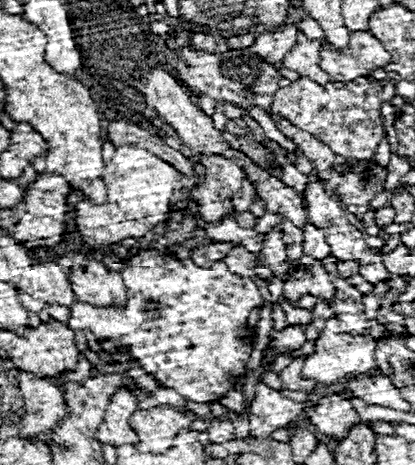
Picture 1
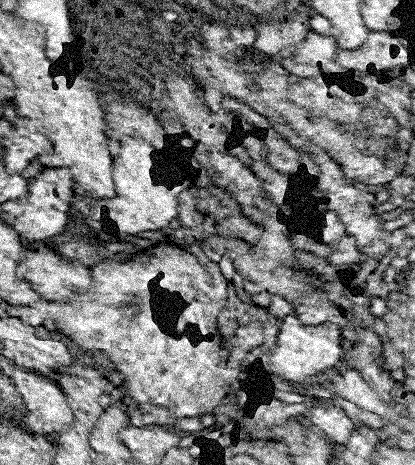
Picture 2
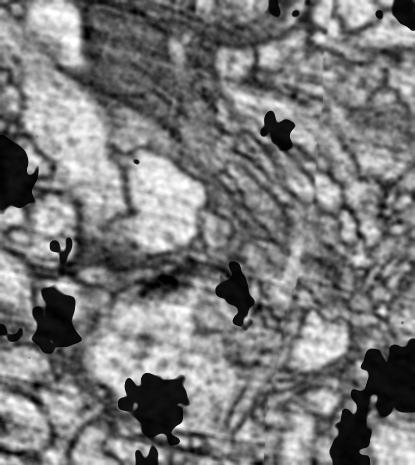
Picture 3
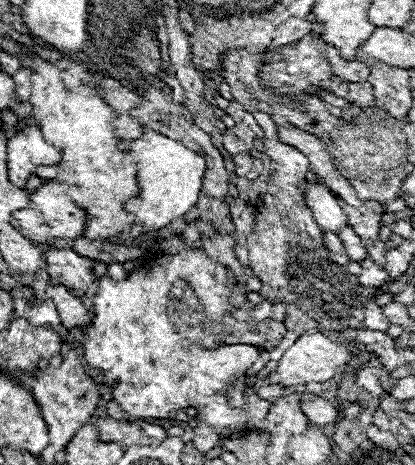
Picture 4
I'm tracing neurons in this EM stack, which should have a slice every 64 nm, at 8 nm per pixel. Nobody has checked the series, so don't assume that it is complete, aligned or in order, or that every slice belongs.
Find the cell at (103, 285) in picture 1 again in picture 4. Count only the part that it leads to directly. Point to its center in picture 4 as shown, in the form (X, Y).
(65, 268)

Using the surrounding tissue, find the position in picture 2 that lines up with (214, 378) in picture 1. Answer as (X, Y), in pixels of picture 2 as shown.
(207, 388)

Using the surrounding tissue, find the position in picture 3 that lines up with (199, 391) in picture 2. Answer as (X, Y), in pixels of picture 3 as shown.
(190, 411)

